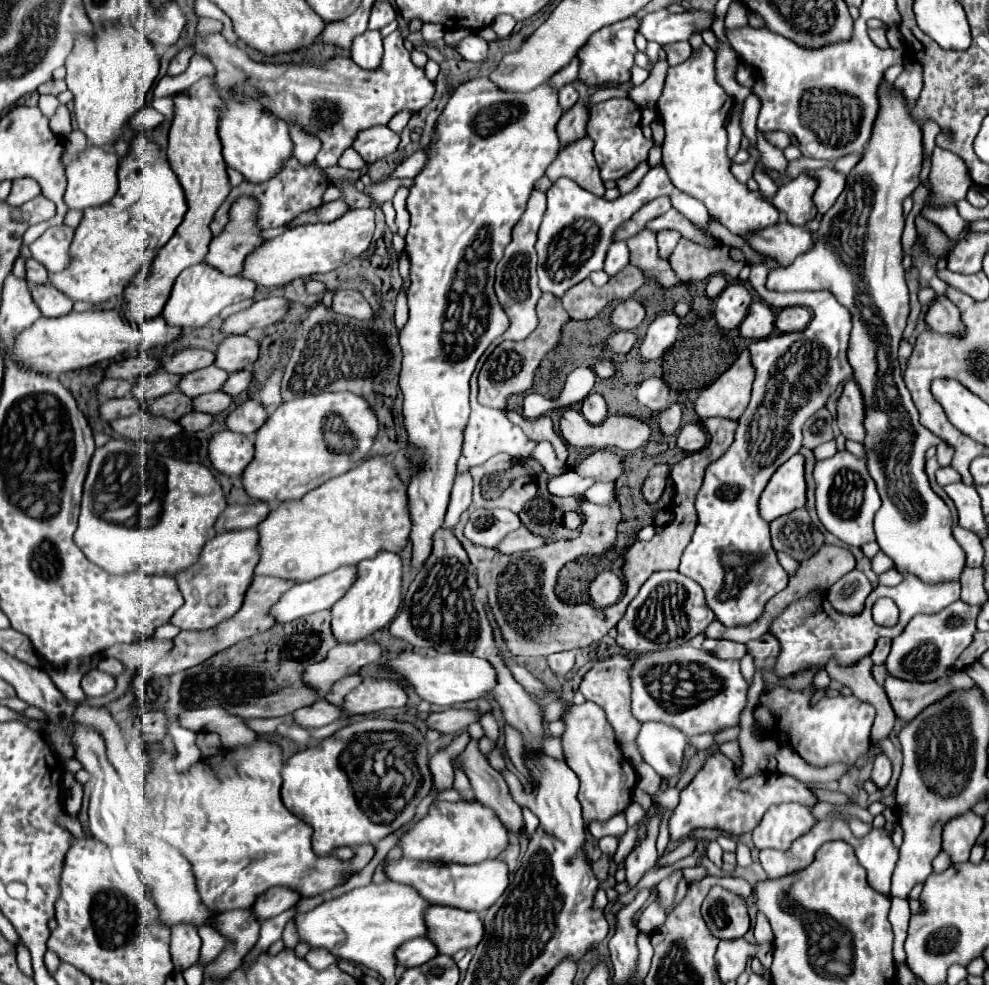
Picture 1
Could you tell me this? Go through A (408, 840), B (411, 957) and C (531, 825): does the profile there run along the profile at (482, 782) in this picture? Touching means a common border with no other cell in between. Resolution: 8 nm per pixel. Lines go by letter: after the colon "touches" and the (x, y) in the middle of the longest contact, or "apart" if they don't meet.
A: touches (495, 814)
B: apart
C: touches (522, 817)

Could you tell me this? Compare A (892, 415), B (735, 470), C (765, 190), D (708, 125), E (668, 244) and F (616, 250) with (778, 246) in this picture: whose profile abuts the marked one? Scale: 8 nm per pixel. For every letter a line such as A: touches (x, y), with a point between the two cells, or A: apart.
A: touches (800, 254)
B: touches (773, 260)
C: apart
D: touches (763, 229)
E: apart
F: apart

